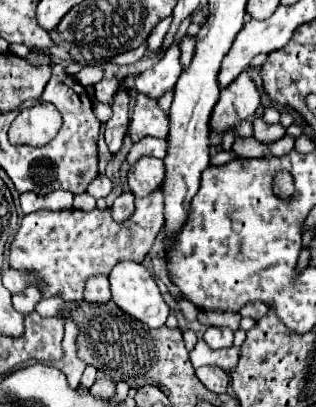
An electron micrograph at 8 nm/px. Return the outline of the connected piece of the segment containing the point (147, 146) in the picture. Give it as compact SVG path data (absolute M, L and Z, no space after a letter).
M146 136L144 140L138 140L132 150L128 152L128 162L134 164L134 160L142 158L142 156L156 156L156 158L164 158L166 156L166 148L168 142L162 138L154 138L154 136Z

